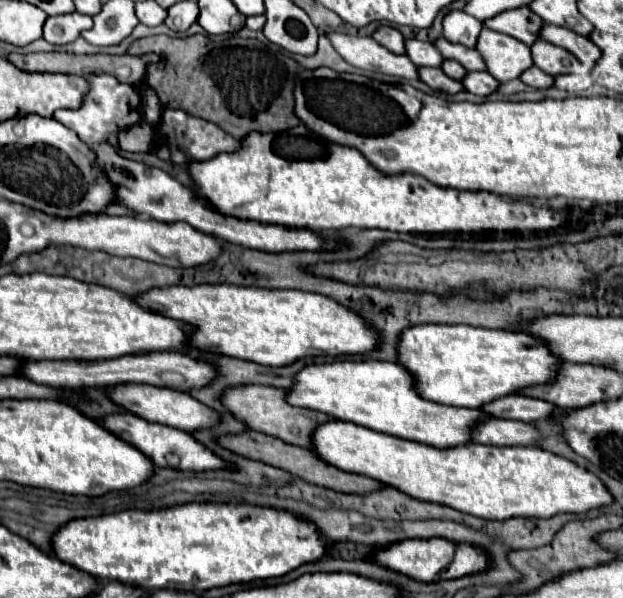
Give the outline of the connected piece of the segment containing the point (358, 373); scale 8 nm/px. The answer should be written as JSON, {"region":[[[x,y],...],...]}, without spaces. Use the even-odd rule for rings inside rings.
{"region":[[[336,361],[324,365],[306,365],[296,375],[286,401],[294,407],[306,407],[322,413],[334,411],[328,415],[432,447],[456,447],[468,443],[470,423],[478,423],[478,419],[488,417],[480,409],[470,411],[426,403],[426,399],[420,399],[420,395],[414,391],[410,375],[406,375],[406,371],[398,367],[398,363],[388,361]]]}

